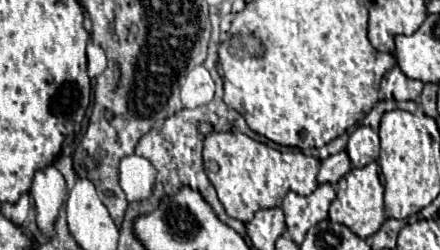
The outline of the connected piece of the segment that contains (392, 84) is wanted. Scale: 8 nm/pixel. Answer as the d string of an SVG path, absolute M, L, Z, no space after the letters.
M394 66L392 70L388 70L384 74L382 82L380 82L380 90L384 92L386 100L394 100L394 102L418 100L422 88L424 88L424 82L412 80L412 78L404 76L398 66Z

